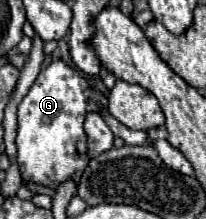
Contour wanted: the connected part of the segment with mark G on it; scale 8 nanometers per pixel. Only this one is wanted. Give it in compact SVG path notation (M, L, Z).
M64 61L46 65L18 105L16 147L22 181L48 189L58 189L64 181L78 183L84 167L90 163L84 119L92 111L102 113L106 107L106 95L90 87L88 79L80 71L68 67Z

